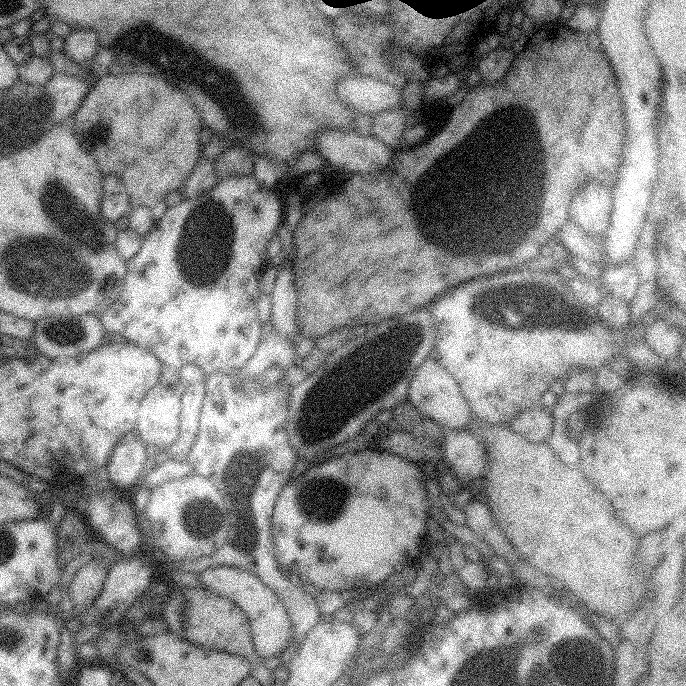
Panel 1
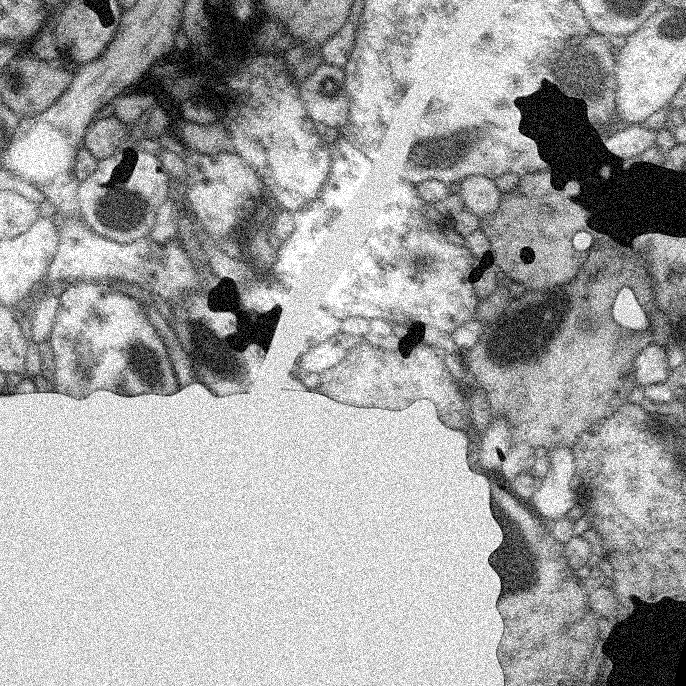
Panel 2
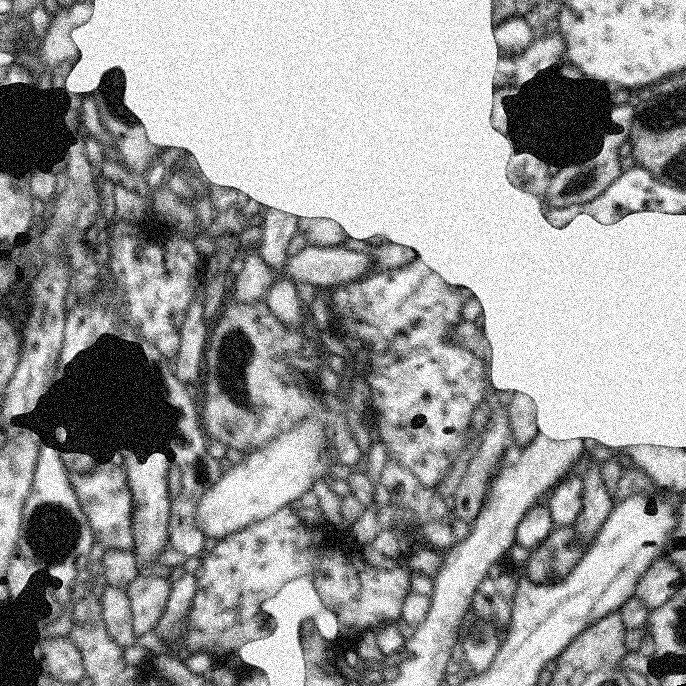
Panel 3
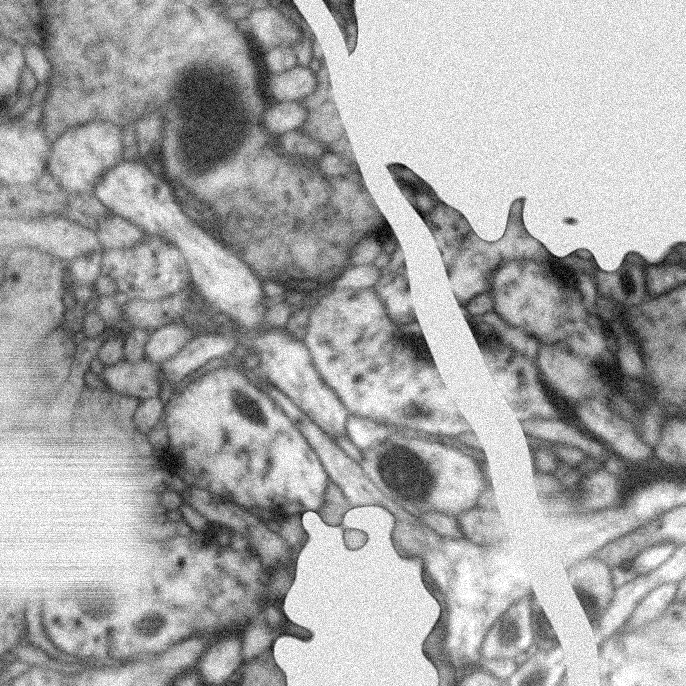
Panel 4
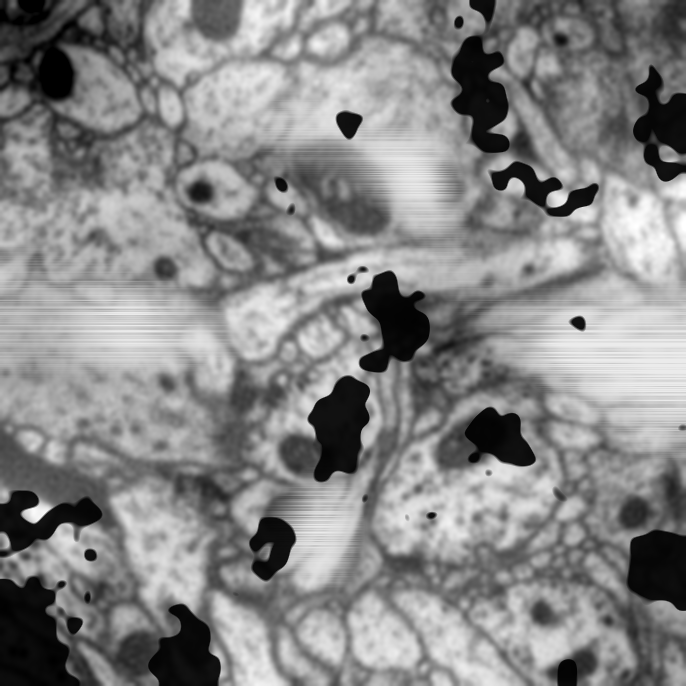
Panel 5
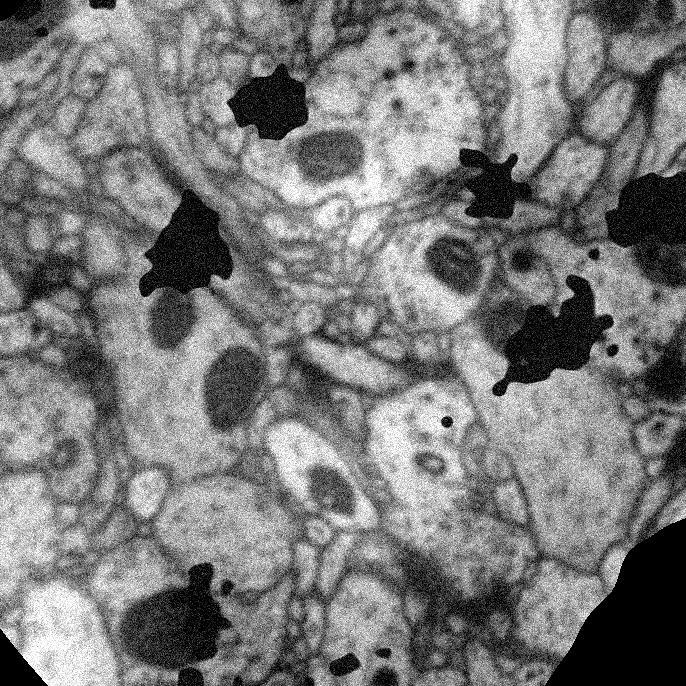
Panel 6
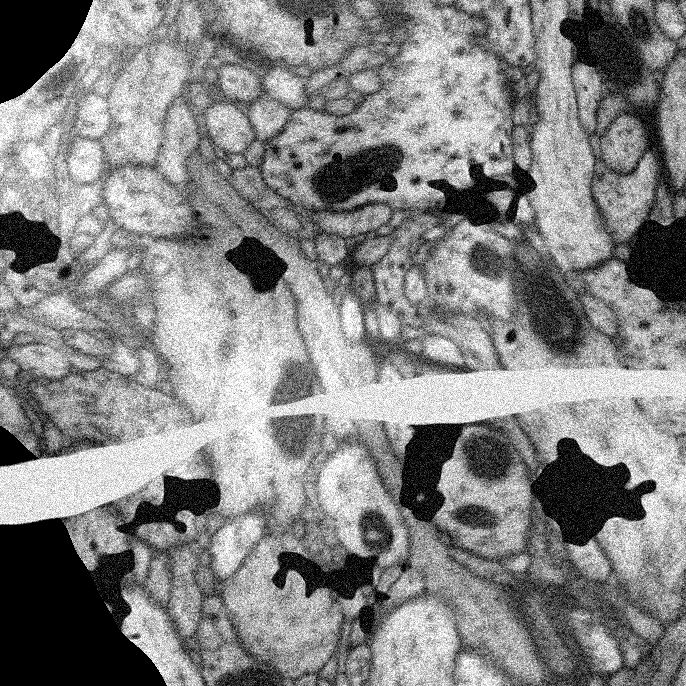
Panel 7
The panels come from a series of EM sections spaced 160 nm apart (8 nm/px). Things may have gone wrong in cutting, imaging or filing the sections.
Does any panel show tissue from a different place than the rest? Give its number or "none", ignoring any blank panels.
3

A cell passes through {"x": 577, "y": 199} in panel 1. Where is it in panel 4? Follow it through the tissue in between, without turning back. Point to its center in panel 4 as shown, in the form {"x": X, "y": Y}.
{"x": 78, "y": 157}

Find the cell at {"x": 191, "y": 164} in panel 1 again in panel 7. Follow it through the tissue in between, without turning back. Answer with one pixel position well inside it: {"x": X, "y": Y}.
{"x": 282, "y": 608}

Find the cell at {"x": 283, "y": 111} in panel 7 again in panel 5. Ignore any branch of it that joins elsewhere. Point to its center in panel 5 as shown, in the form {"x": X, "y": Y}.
{"x": 567, "y": 406}

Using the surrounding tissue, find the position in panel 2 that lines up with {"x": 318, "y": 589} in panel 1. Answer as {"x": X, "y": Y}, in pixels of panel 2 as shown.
{"x": 46, "y": 322}

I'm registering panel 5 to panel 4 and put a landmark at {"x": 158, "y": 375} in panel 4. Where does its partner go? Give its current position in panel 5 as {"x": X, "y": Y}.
{"x": 566, "y": 434}

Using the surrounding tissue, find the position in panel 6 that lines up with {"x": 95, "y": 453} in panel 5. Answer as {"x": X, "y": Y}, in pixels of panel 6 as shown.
{"x": 615, "y": 390}

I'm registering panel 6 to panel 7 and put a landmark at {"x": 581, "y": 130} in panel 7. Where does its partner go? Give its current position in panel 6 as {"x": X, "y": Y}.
{"x": 576, "y": 93}

